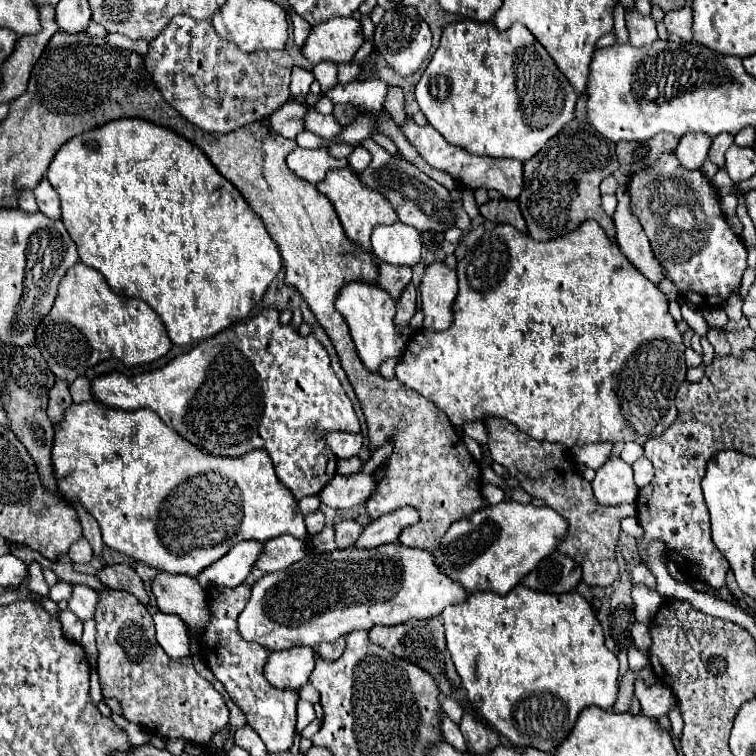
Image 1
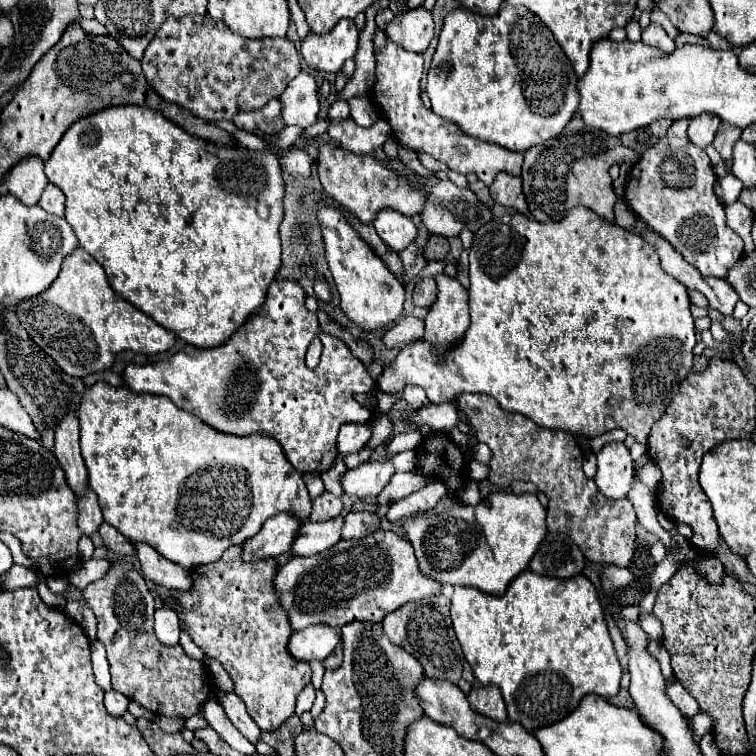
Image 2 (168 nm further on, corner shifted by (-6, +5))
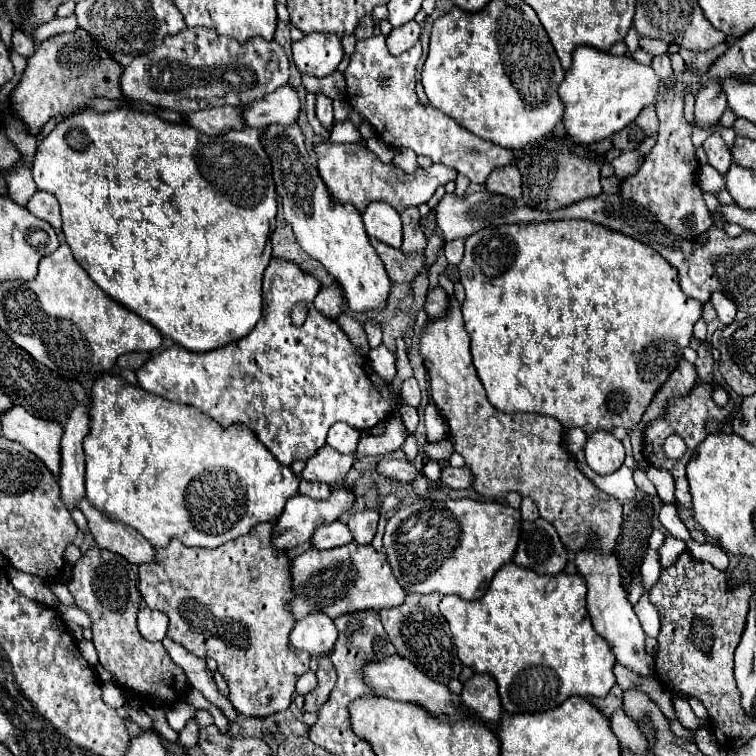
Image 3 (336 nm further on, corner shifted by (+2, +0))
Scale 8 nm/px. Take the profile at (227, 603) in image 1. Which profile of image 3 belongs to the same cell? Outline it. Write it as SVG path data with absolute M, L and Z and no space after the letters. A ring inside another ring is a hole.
M272 523L256 525L248 535L228 541L216 549L190 549L178 539L164 549L156 549L156 561L152 565L140 565L138 589L150 609L160 609L168 615L168 637L186 647L196 657L212 657L218 663L218 671L230 687L228 699L244 717L270 717L288 709L292 703L294 687L300 675L308 671L310 655L296 651L288 643L288 635L296 619L286 611L286 603L292 597L288 557L284 551L276 551L270 545Z

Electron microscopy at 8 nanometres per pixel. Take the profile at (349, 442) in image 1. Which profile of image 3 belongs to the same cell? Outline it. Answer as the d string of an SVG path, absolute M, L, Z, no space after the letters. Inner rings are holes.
M334 423L328 431L328 445L338 453L354 455L358 439L360 439L360 431L346 423Z

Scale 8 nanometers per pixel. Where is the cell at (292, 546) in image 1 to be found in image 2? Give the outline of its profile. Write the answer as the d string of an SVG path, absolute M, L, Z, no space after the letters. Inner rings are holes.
M336 516L326 522L306 522L302 524L302 530L292 546L292 552L296 556L314 556L318 552L328 550L330 546L338 544L342 540L342 526L344 518Z

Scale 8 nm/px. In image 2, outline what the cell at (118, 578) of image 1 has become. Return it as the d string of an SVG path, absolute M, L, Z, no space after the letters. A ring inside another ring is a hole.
M90 558L88 562L84 562L72 576L70 576L70 584L78 590L84 590L84 586L92 584L94 580L102 578L110 568L108 560L100 560L100 558Z

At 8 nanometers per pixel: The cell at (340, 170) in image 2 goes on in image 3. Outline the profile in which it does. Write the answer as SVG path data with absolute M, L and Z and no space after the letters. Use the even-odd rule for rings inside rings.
M322 141L314 147L314 151L318 157L318 173L326 183L326 189L330 191L332 199L336 203L350 203L360 213L372 201L384 201L392 205L398 213L402 213L408 207L418 207L426 203L438 185L446 185L448 181L456 179L456 171L446 165L432 165L428 169L418 169L416 173L408 175L392 163L388 165L382 163L372 151L368 151L364 143L340 145L340 143Z

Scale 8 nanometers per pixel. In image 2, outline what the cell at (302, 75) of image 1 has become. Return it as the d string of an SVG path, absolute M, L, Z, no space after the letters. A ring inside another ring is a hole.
M300 72L280 96L282 102L282 122L286 126L308 128L316 122L320 100L314 78L308 72Z

